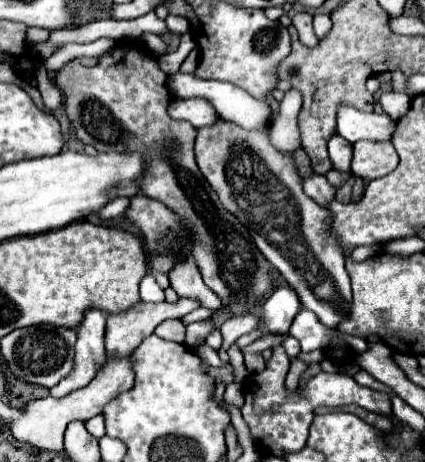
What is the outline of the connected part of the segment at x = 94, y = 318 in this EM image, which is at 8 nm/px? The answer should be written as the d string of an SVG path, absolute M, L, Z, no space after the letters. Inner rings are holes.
M86 309L84 319L78 327L74 373L54 385L50 391L52 397L64 397L80 387L86 387L96 375L96 363L104 359L104 323L106 313L100 309Z

